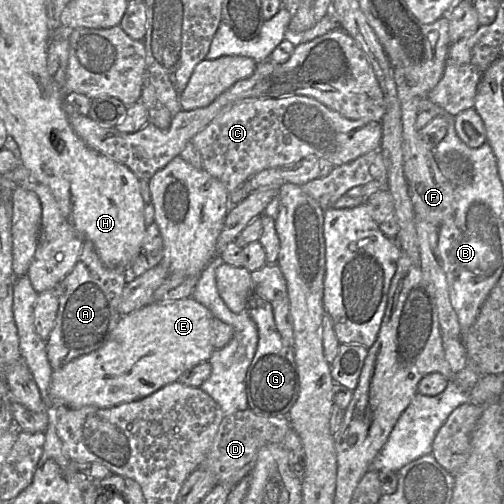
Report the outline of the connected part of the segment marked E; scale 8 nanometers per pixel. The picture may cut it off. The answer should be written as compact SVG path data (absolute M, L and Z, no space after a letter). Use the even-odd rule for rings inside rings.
M191 297L152 302L121 316L99 349L52 371L48 406L110 408L153 394L177 381L185 371L209 360L215 350L212 343L213 318L205 306Z

